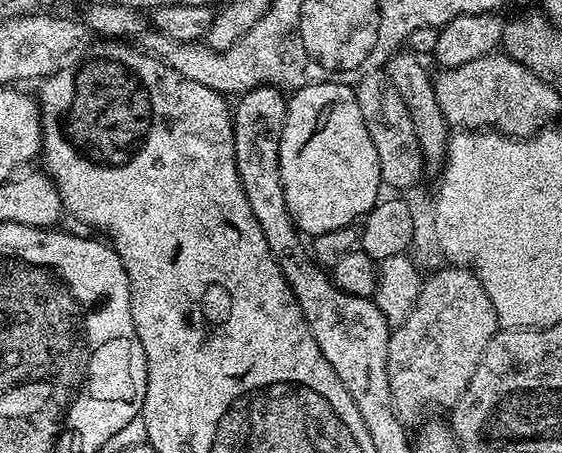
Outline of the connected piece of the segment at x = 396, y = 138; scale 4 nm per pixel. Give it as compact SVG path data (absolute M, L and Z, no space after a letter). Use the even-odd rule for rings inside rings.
M382 71L364 75L353 86L353 91L356 103L360 103L360 115L364 115L364 127L368 127L372 147L376 147L376 159L380 159L383 186L391 185L394 191L412 188L424 174L424 166L422 152L416 143L416 131L412 127L408 107L404 107L404 99L400 99L400 91L396 91Z

